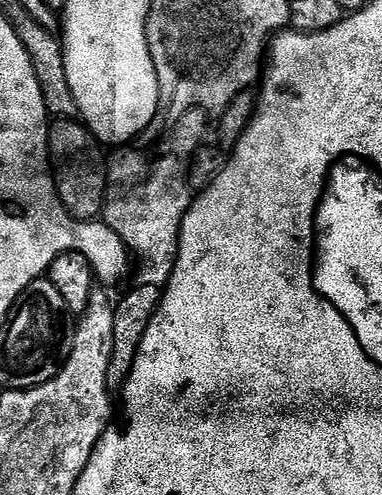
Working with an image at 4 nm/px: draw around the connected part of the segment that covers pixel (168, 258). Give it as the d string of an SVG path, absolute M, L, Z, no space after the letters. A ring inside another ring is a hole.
M202 111L185 112L170 127L164 152L151 158L131 150L117 150L108 159L107 194L101 213L105 224L125 242L133 260L133 276L145 286L162 289L175 269L179 253L179 231L193 199L187 182L187 163L193 157L199 135L203 132Z

